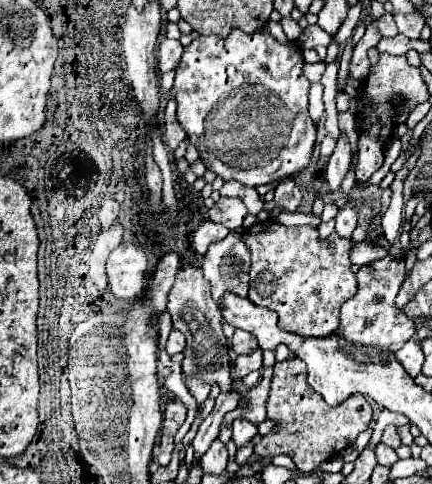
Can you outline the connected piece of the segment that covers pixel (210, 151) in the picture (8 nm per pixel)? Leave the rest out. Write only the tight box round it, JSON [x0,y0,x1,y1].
[172,28,316,186]

